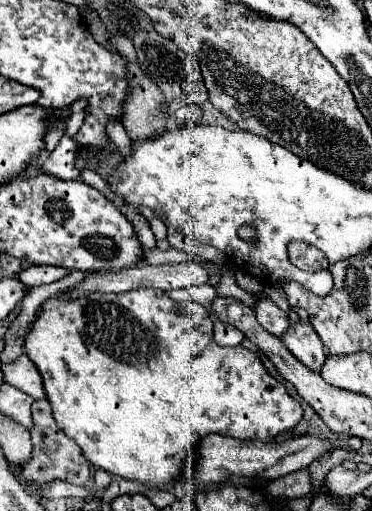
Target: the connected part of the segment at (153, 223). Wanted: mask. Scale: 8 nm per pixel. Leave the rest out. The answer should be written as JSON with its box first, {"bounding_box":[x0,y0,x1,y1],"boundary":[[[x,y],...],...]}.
{"bounding_box":[141,207,167,239],"boundary":[[[144,207],[142,208],[141,213],[144,215],[144,217],[146,217],[147,221],[149,222],[150,228],[152,229],[156,239],[166,239],[167,228],[160,219],[154,216],[153,211],[148,207]]]}

